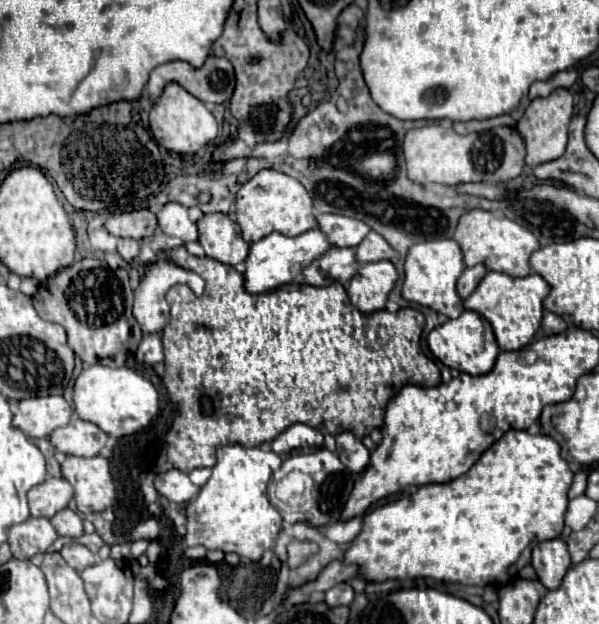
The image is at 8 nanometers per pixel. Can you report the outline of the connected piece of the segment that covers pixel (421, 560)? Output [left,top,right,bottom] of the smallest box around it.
[342,430,572,586]

